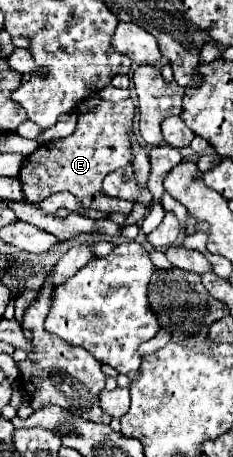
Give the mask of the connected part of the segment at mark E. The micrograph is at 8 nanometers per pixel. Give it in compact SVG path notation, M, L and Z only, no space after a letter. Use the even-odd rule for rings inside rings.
M130 98L122 102L102 100L94 110L80 116L76 132L72 136L40 144L28 158L24 158L18 172L24 200L42 202L52 194L70 192L76 198L80 198L82 206L90 210L124 212L124 214L132 212L132 202L120 198L106 198L102 192L104 176L132 162L132 152L128 144L132 118L134 118L134 102Z

